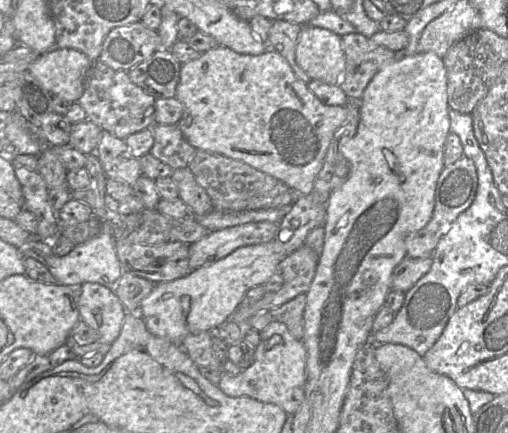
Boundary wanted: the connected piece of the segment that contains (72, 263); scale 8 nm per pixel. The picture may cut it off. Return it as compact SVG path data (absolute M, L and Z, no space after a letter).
M102 233L84 243L76 245L65 256L56 256L52 251L51 241L45 241L35 235L18 248L26 257L36 259L45 265L61 285L82 285L83 283L99 283L115 293L115 288L124 273L121 262L117 256L114 237Z

